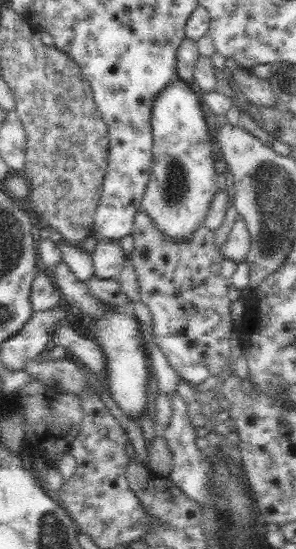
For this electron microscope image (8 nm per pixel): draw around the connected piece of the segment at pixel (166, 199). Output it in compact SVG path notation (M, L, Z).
M178 79L158 96L153 109L156 165L142 209L152 216L162 233L174 239L174 243L194 239L208 221L210 203L216 195L210 125L202 103L196 84Z

